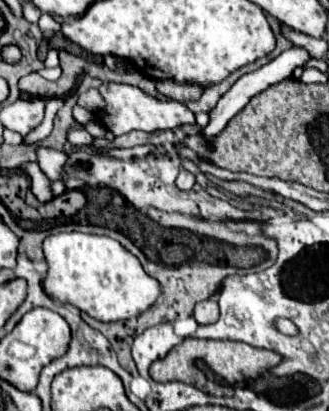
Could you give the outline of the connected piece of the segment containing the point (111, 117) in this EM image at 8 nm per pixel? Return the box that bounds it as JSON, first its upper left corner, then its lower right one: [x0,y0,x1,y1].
[95,83,193,137]

